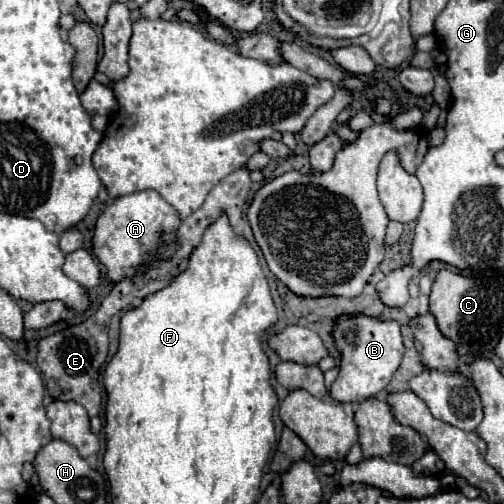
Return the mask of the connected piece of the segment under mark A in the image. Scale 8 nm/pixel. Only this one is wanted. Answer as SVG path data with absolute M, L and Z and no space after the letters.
M136 191L130 195L114 197L104 203L92 237L92 253L106 269L106 279L110 283L120 283L126 277L136 277L146 273L154 261L168 261L178 251L178 241L164 241L164 235L176 233L182 225L178 211L166 203L156 191Z

